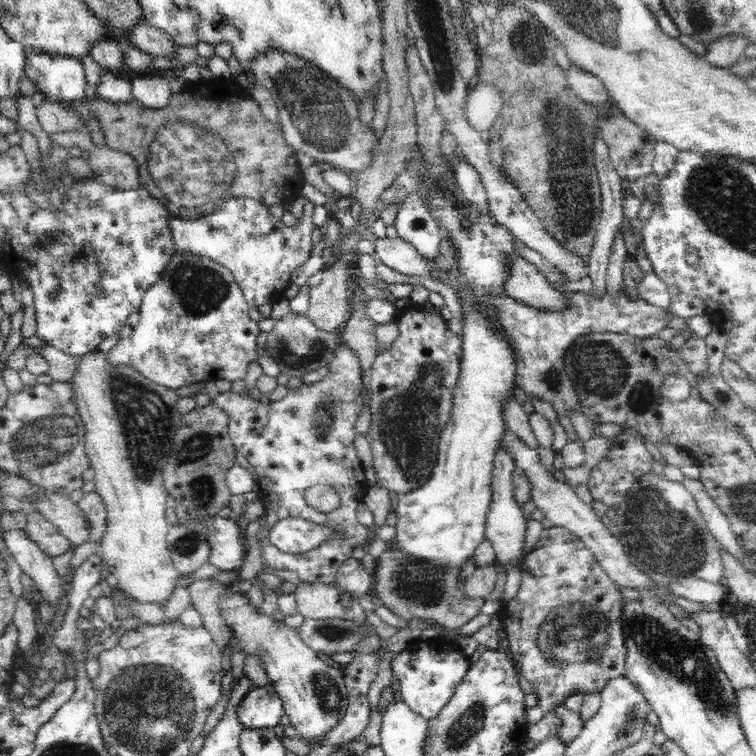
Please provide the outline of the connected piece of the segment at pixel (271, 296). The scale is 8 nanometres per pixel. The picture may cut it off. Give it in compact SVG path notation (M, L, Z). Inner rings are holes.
M232 197L228 202L218 208L214 208L206 216L196 220L184 220L176 217L169 217L170 234L173 237L173 245L177 253L190 253L198 258L210 258L224 266L232 276L236 277L238 285L244 293L244 298L250 308L258 308L262 304L272 305L284 297L284 291L292 272L309 261L312 249L312 230L315 224L312 223L314 214L314 203L306 200L303 208L303 216L298 223L288 228L282 220L270 215L269 208L252 198Z

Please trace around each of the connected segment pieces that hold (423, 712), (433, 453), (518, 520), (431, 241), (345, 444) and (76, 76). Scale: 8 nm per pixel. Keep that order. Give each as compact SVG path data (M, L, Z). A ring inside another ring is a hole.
M417 639L401 652L392 662L392 675L400 681L402 701L410 711L422 716L426 721L436 719L442 708L454 695L455 688L462 682L470 670L470 658L464 655L453 643L439 639L438 641Z
M409 303L399 311L393 327L394 342L386 352L378 354L367 373L371 388L371 424L364 435L374 457L372 466L376 469L377 483L397 495L420 488L436 467L439 438L451 415L454 389L460 372L461 338L450 330L439 310L432 312L426 310L426 306Z
M500 446L493 458L492 471L492 502L486 514L485 538L493 546L495 560L505 566L506 569L514 564L522 565L524 552L524 534L526 532L526 517L518 501L514 498L512 472L517 469L514 458Z
M416 192L408 194L408 197L402 202L396 214L394 226L399 238L412 244L426 262L436 260L438 248L443 240L442 231L424 205L424 199Z
M342 342L337 343L335 354L327 366L329 373L324 378L312 384L304 383L298 387L289 386L286 396L278 401L270 401L270 404L262 404L256 399L250 400L250 396L246 392L244 392L244 398L240 396L240 393L233 391L220 393L220 396L213 398L214 403L224 410L224 413L228 413L229 431L234 440L233 445L240 454L246 456L248 463L254 466L254 471L258 474L260 487L257 492L266 515L265 526L261 526L256 533L262 548L263 566L278 570L293 570L298 574L300 582L312 584L336 583L338 569L347 558L351 557L352 550L356 547L367 548L368 542L373 536L372 530L358 523L356 517L356 507L363 502L364 494L370 487L364 475L365 468L358 458L358 453L354 450L354 423L358 420L362 408L364 390L362 366L360 366L358 354ZM314 485L328 485L338 493L340 504L336 510L323 513L308 505L305 490ZM290 517L327 524L342 532L343 535L326 541L318 549L309 550L304 554L282 552L268 540L268 532L276 522Z
M24 45L26 53L26 66L24 74L33 82L41 94L46 93L49 100L57 101L80 101L86 94L86 75L82 67L81 59L76 57L63 57L58 55L47 55L35 50L33 46Z

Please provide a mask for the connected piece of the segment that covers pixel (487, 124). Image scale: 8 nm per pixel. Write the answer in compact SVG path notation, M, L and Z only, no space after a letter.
M474 81L467 94L465 115L468 122L479 133L490 130L494 119L498 118L504 99L494 85Z

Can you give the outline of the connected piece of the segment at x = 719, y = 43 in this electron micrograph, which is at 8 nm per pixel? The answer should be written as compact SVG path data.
M724 35L713 40L705 50L705 57L712 66L730 68L743 56L748 42L740 35Z

